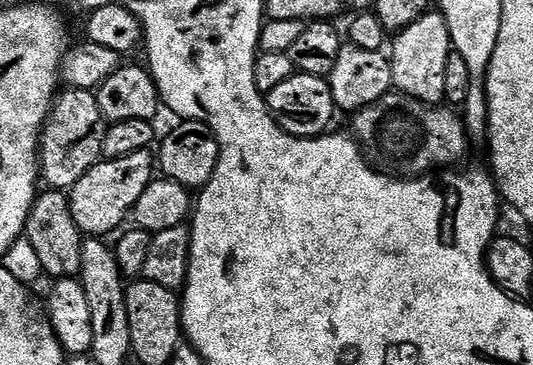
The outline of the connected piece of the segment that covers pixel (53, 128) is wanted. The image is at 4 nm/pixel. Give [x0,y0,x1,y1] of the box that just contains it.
[40,88,109,191]

